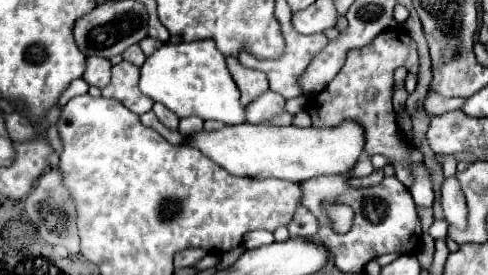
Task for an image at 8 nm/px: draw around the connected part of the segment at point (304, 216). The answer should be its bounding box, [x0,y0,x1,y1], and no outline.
[287,206,319,238]

